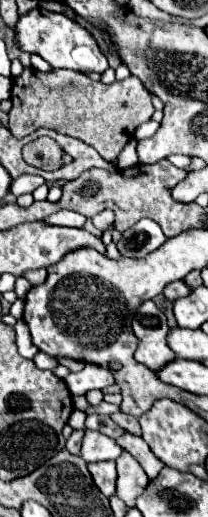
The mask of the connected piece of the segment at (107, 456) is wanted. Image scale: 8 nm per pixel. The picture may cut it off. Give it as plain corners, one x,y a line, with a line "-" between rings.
87,430
79,456
85,462
101,462
101,460
117,460
121,452
123,452
123,448
117,446
117,442
113,438

